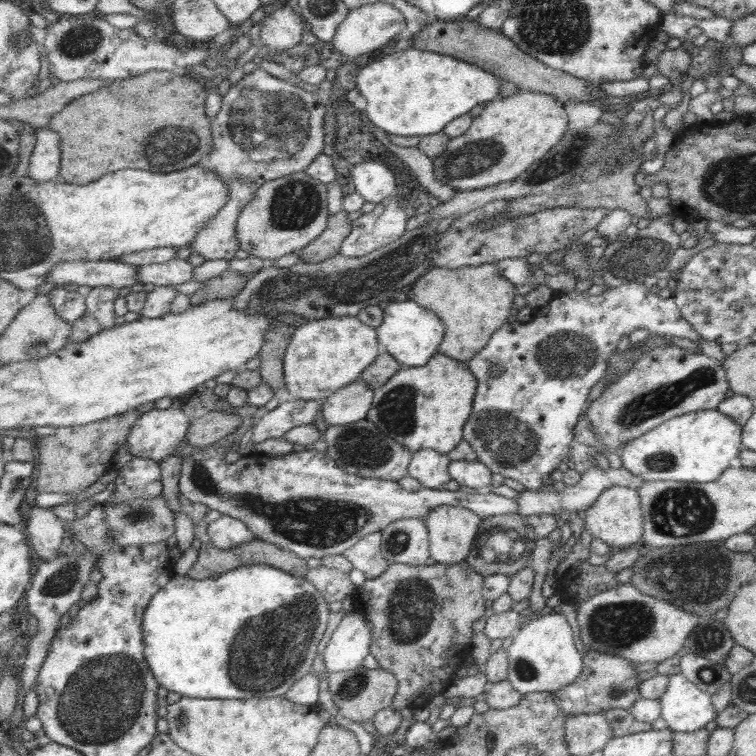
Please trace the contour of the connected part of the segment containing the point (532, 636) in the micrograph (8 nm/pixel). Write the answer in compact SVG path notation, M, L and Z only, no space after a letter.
M562 613L533 617L520 628L507 650L511 662L510 682L524 694L557 693L573 685L585 672L585 657L578 652L574 628Z

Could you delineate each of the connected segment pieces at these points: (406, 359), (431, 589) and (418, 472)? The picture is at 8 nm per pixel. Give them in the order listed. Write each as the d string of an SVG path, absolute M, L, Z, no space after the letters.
M413 296L409 300L391 303L385 311L384 322L377 328L383 350L393 354L408 367L421 367L429 364L440 351L445 341L447 326L444 319L432 309L416 302Z
M468 560L458 564L436 562L435 565L422 566L393 563L380 578L367 579L358 588L357 593L353 594L357 601L352 600L350 604L364 610L375 626L372 656L379 661L382 668L397 674L401 682L393 704L397 711L404 708L416 709L422 692L436 695L440 690L440 682L454 682L458 666L471 657L470 652L474 646L474 622L479 621L484 615L491 614L490 602L485 597L486 577Z
M420 450L414 455L410 477L417 479L422 487L442 489L453 479L450 475L453 464L453 458L449 454L442 454L440 450Z

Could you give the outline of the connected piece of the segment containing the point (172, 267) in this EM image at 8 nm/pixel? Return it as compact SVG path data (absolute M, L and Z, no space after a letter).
M188 259L140 267L139 282L142 284L154 284L156 287L175 286L190 281L196 281L196 268Z

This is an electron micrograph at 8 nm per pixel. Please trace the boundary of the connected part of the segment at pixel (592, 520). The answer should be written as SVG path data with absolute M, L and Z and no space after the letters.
M616 485L614 488L608 488L592 508L579 512L579 514L584 520L585 528L590 530L594 538L605 540L613 548L614 546L622 548L622 546L640 544L645 534L645 517L641 505L641 496L636 490Z

